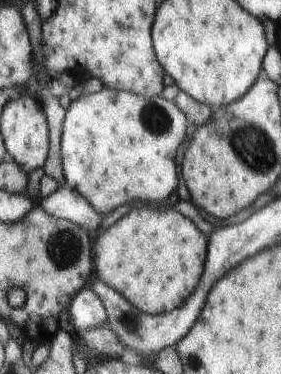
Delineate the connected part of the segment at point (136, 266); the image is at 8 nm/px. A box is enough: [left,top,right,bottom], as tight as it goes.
[95,205,207,315]

